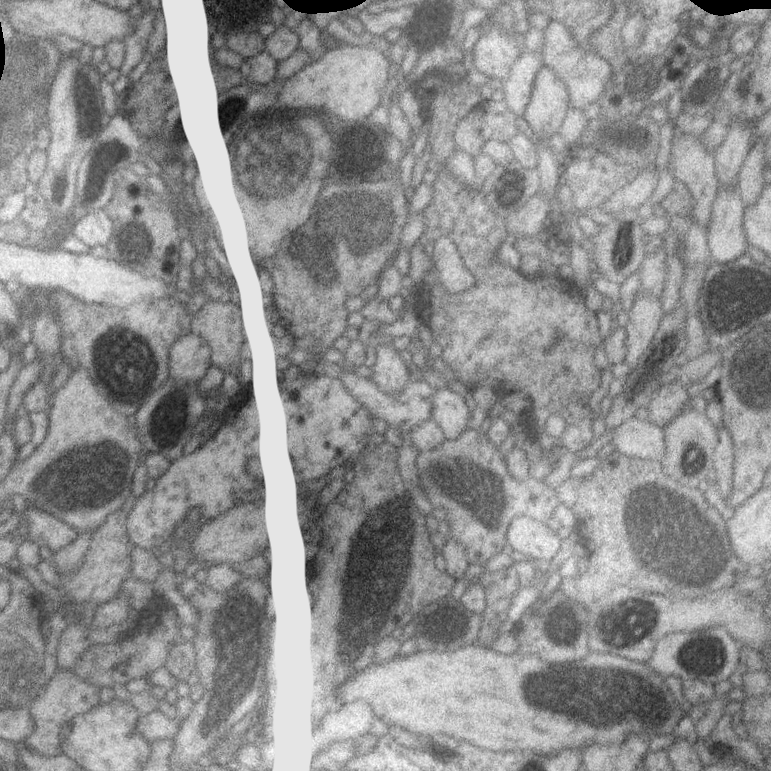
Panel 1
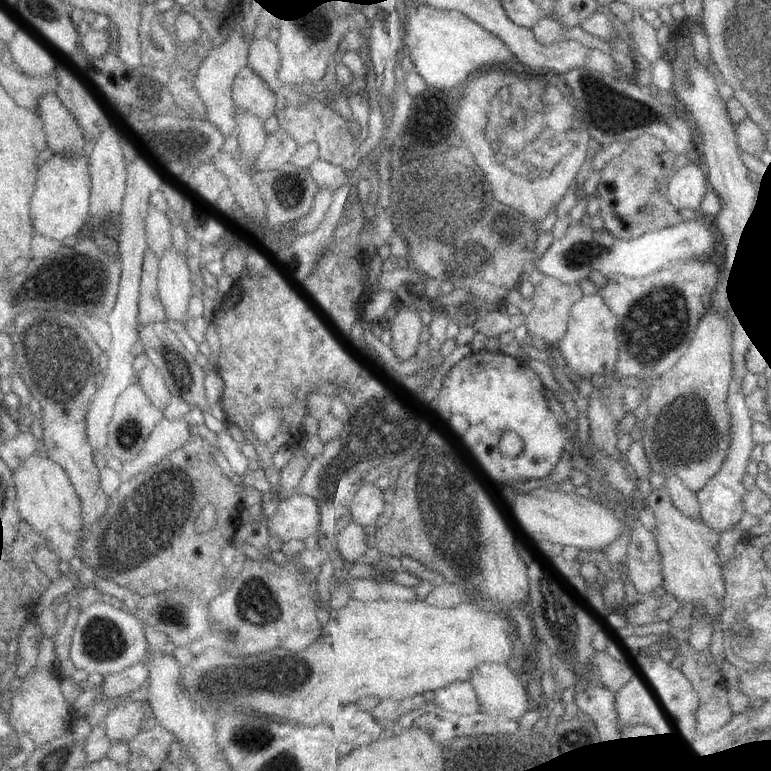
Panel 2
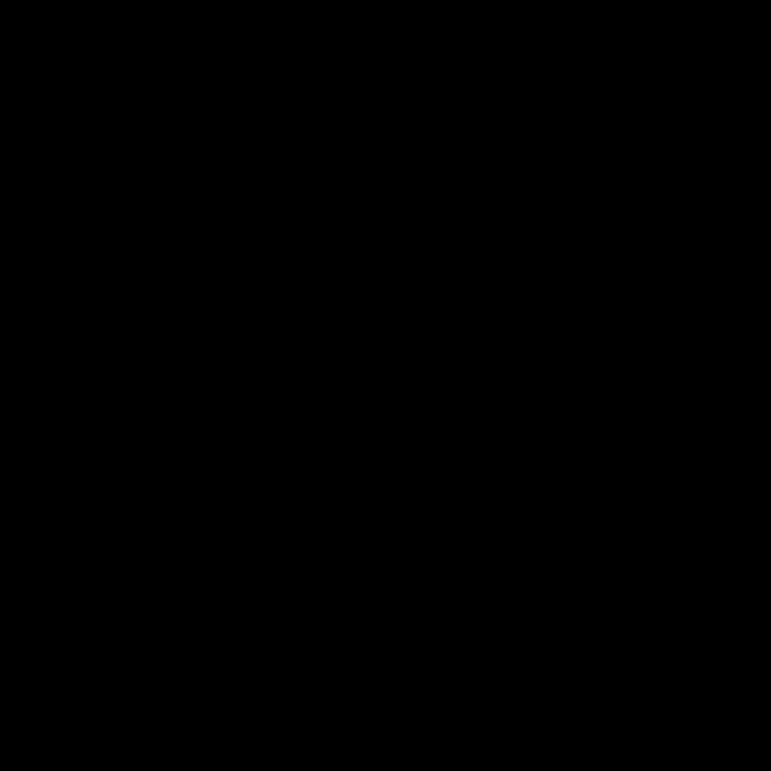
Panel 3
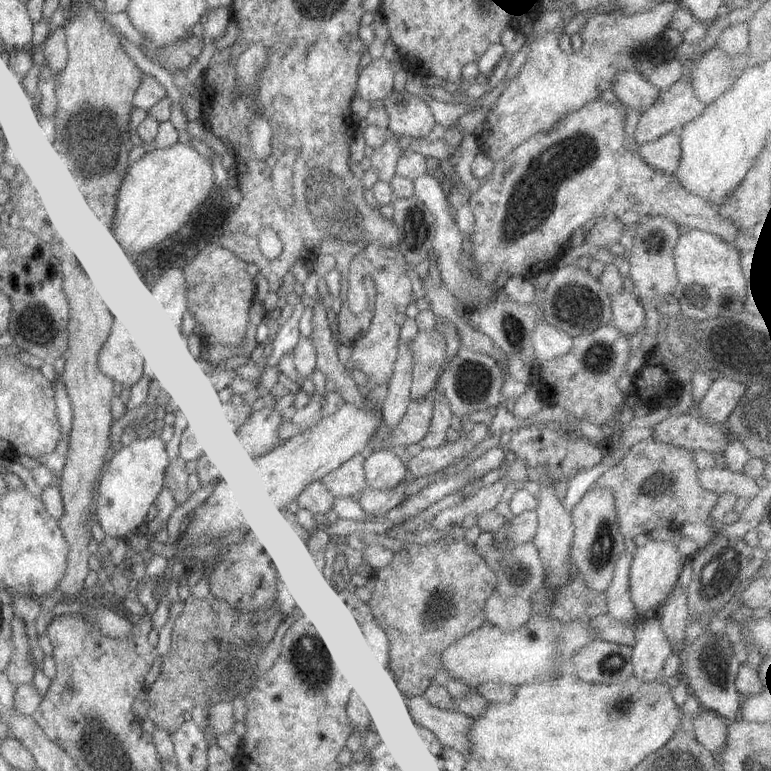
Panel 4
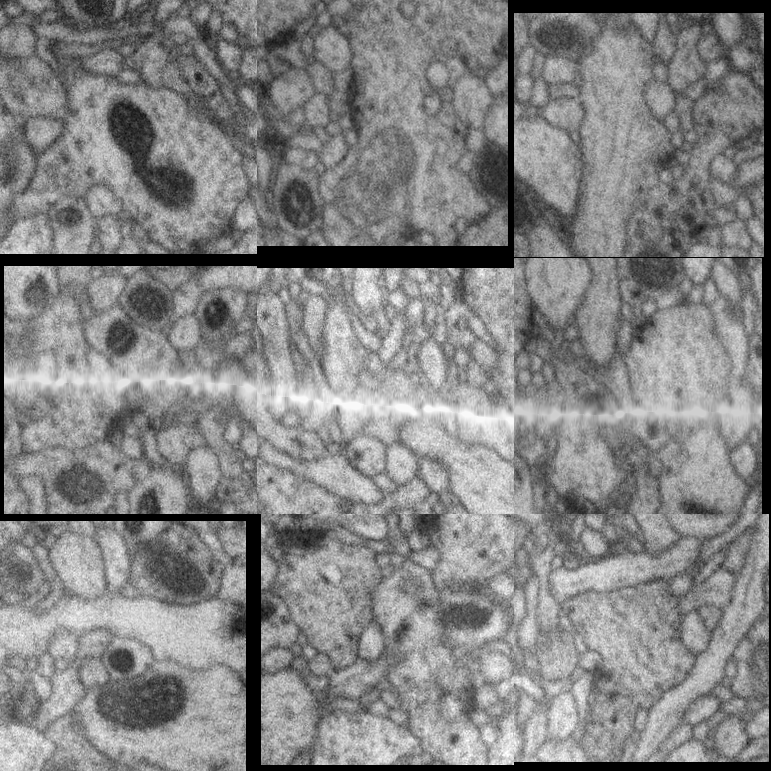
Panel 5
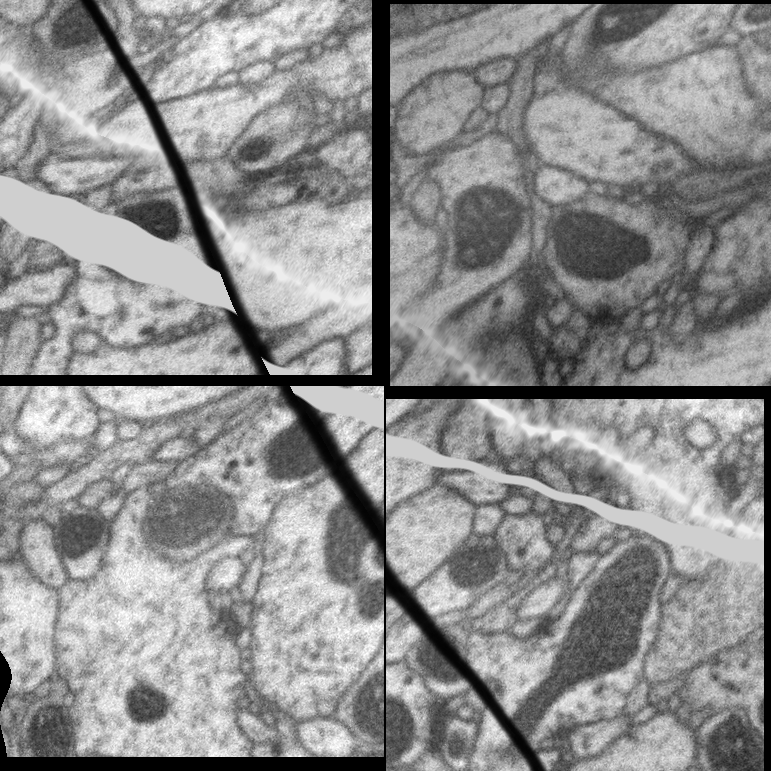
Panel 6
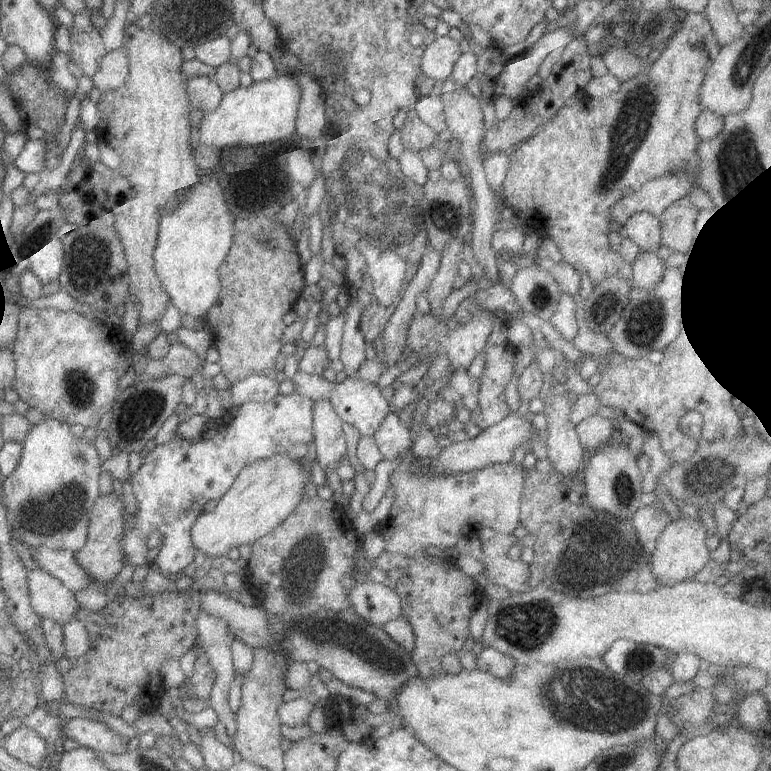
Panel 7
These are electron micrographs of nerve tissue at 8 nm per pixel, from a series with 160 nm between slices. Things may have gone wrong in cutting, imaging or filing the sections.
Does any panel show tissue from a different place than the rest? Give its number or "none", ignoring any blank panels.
6

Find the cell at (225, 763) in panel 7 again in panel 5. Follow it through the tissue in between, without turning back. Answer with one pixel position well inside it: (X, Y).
(564, 718)

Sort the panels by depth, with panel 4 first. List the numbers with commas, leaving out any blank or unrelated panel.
4, 5, 7, 1, 2

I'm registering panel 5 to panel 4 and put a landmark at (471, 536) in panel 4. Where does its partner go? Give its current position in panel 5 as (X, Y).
(284, 515)

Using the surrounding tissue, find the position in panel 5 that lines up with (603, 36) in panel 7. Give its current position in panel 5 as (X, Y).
(148, 28)

